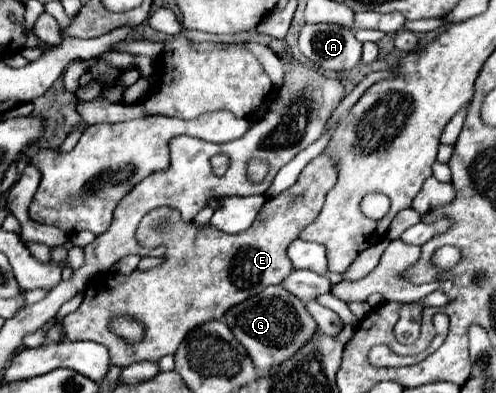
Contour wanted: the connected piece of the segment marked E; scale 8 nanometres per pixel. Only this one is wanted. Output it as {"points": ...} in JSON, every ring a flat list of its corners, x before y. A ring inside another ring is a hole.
{"points":[[321,153,301,171,295,185,277,197,267,199,255,223,237,235,215,231,211,225,199,229,193,223,187,223,187,227,183,227,183,223,179,223,179,215,175,215,175,211,167,211,167,207,153,211,151,219,153,215,167,215,169,221,165,263,149,271,135,269,129,275,99,273,93,277,83,293,79,309,69,313,61,323,65,337,103,343,109,349,111,365,119,367,139,361,159,361,165,355,173,355,195,327,221,319,231,307,261,293,265,287,283,283,283,279,293,271,293,263,287,257,289,243,295,241,299,231,319,215,325,195,335,181,335,163,329,155],[121,315,135,319,149,329,143,335,143,341,127,343,119,335,111,333,109,321]]}

